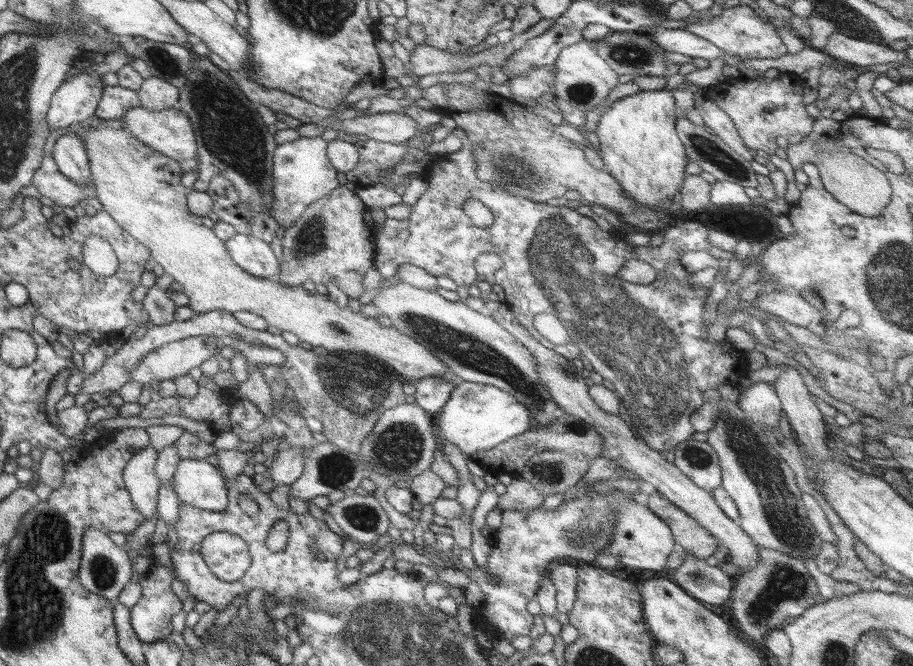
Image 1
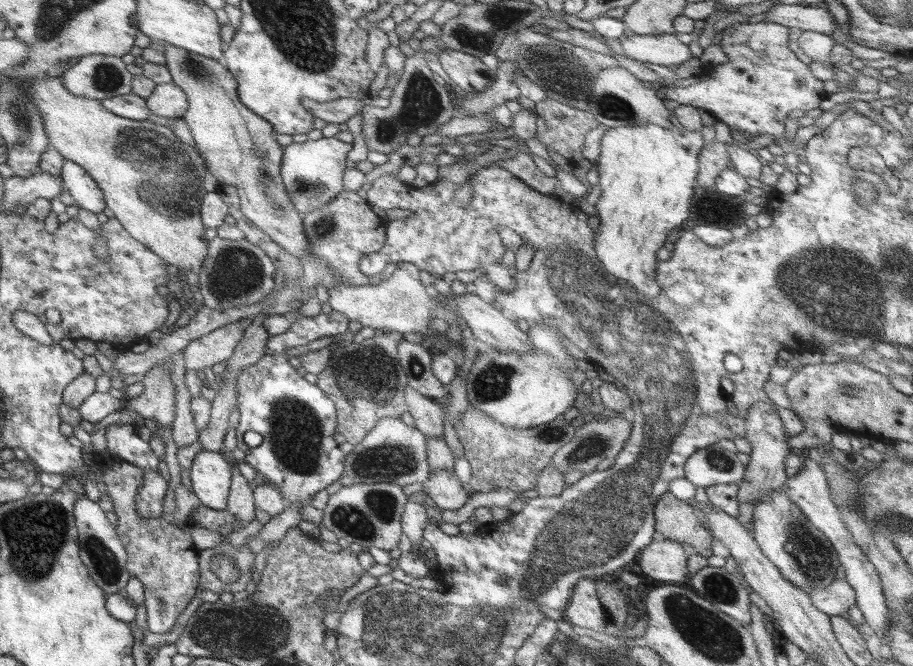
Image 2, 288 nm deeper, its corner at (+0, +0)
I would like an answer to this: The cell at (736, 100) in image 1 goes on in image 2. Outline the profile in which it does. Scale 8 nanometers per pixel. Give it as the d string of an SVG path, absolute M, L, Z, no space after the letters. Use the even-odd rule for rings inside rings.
M757 22L757 24L741 24L735 30L725 30L721 32L721 48L727 54L727 62L709 68L709 74L699 80L693 82L689 86L677 86L677 88L663 88L665 98L669 100L671 106L691 106L695 110L705 110L709 116L713 116L717 122L729 126L731 132L743 136L745 144L753 142L755 138L761 136L769 136L773 138L773 144L777 148L787 150L789 142L785 138L785 120L793 110L817 110L821 100L825 100L825 92L823 92L823 82L817 80L809 66L805 66L803 62L799 62L793 52L787 48L787 38L789 32L787 28L783 28L781 24L773 24L773 22ZM755 52L765 52L763 58L759 58Z

